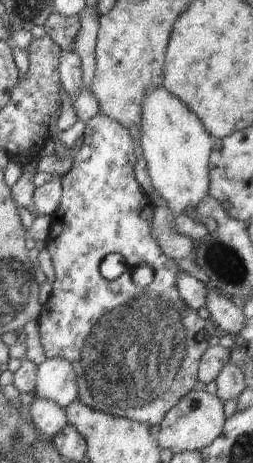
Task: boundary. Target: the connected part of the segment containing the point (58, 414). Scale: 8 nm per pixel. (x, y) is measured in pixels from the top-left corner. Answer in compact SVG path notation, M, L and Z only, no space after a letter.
M36 393L30 404L30 416L35 428L49 439L69 423L62 407L44 397L38 397Z

